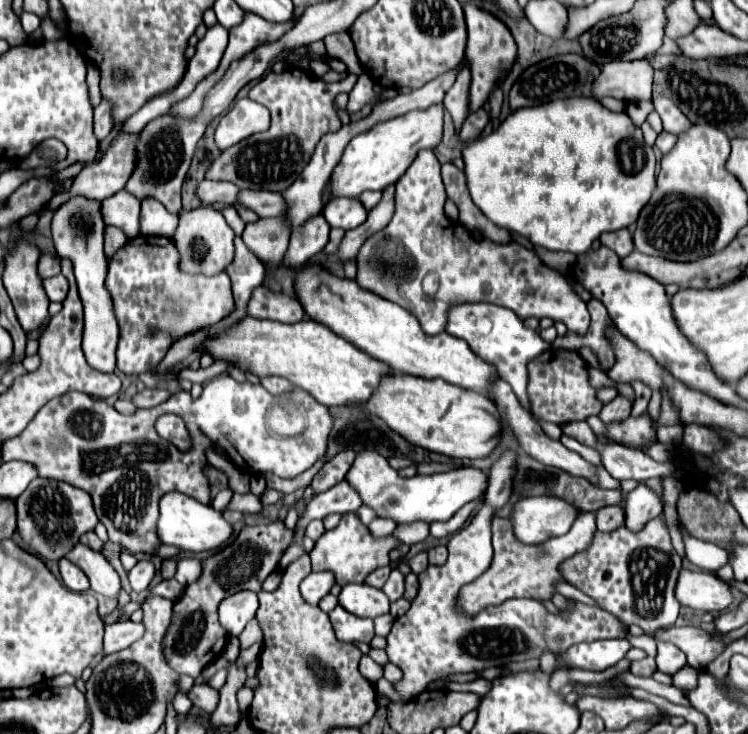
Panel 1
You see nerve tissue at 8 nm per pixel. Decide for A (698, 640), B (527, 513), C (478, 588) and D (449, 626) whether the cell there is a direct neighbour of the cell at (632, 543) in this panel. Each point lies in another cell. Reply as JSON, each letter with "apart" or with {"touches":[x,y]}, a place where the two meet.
{"A":{"touches":[663,628]},"B":"apart","C":{"touches":[574,555]},"D":{"touches":[611,613]}}

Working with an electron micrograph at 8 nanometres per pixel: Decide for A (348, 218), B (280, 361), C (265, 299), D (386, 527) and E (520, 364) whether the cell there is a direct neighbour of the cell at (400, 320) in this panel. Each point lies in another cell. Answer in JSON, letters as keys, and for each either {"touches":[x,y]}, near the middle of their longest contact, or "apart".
{"A":"apart","B":{"touches":[352,343]},"C":{"touches":[302,307]},"D":"apart","E":{"touches":[474,352]}}

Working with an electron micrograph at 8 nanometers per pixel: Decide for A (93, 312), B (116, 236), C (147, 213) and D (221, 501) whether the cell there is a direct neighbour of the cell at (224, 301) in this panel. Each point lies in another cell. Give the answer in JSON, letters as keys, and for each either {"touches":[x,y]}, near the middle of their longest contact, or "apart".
{"A":{"touches":[113,310]},"B":{"touches":[118,249]},"C":{"touches":[156,235]},"D":"apart"}

